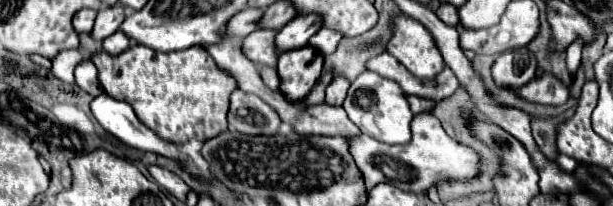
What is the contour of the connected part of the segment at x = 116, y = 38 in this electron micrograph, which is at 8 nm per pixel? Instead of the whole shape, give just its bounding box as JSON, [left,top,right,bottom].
[102,32,130,54]

